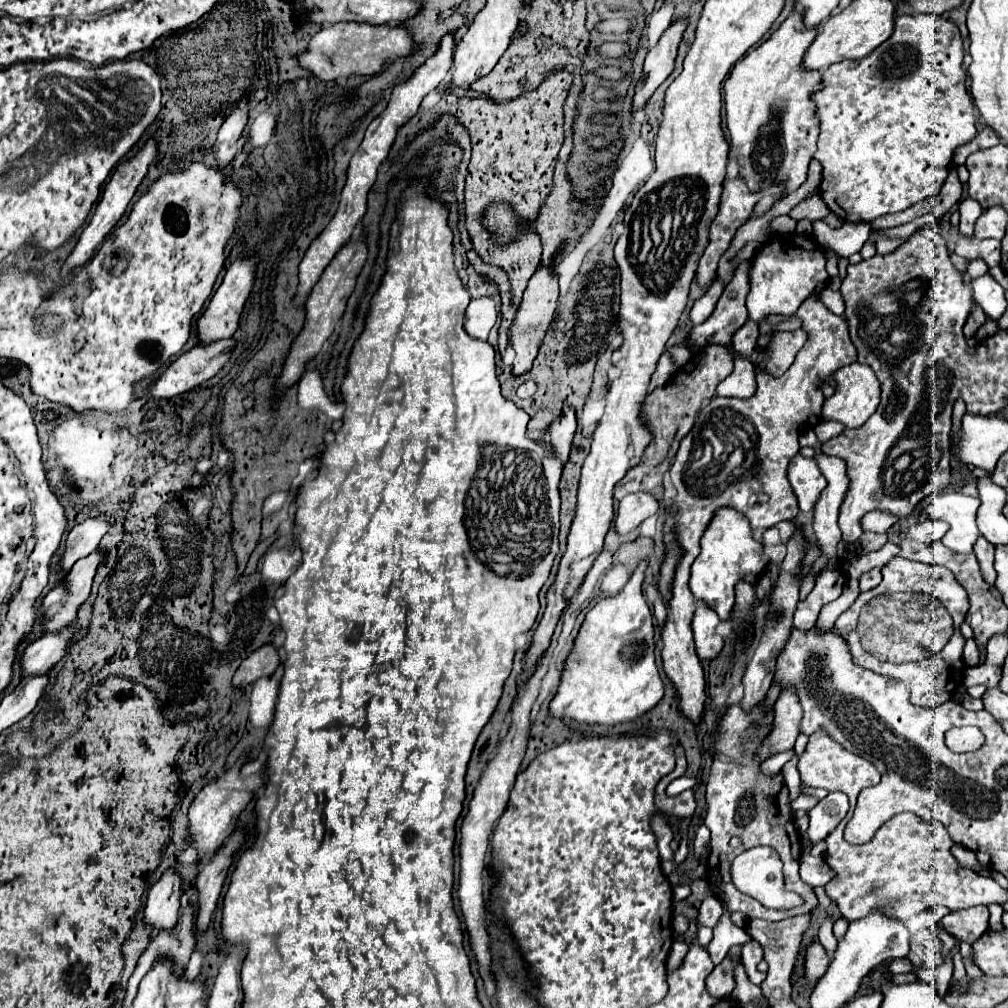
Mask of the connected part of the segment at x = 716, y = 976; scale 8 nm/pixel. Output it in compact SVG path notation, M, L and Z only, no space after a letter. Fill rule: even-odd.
M726 955L726 959L714 967L714 971L708 975L706 979L706 989L712 997L718 999L728 999L732 989L736 985L736 977L734 977L734 957Z

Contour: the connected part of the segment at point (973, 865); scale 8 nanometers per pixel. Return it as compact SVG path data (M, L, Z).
M954 845L954 847L952 847L952 855L960 861L960 865L970 867L970 869L974 869L974 871L976 871L976 873L980 873L980 875L988 875L988 869L986 869L986 867L982 867L982 865L976 861L974 851L970 851L970 849L962 847L962 845Z

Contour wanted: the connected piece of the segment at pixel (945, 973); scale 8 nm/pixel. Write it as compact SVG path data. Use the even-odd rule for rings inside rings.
M949 953L943 954L944 963L936 968L936 987L938 994L944 998L949 988L949 981L953 973L953 961Z

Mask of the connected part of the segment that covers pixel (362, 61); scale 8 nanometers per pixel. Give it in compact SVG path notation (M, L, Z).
M336 23L318 31L304 53L296 55L298 67L314 73L322 81L334 81L336 77L350 75L376 75L382 65L394 57L404 57L412 53L414 41L402 27L392 25L356 25L356 23Z

